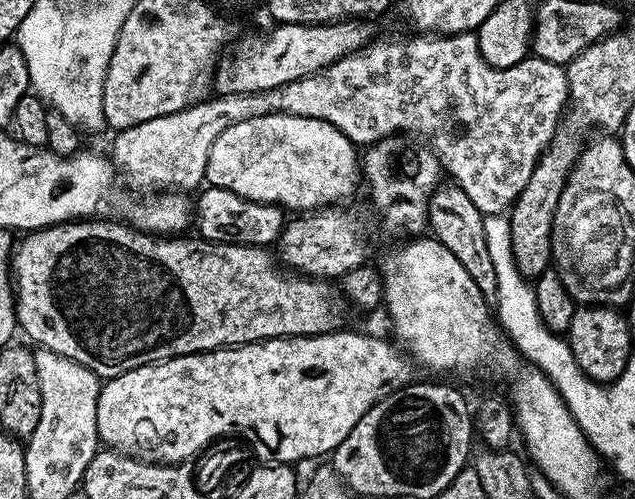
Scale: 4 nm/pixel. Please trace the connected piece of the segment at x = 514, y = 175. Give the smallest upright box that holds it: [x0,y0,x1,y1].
[110,32,569,215]

